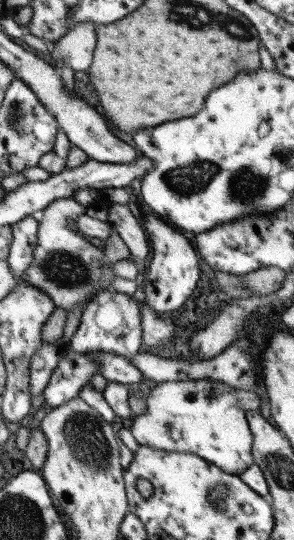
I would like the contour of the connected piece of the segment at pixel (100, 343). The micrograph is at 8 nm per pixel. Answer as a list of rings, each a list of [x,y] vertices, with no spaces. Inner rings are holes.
[[[112,288],[98,290],[94,298],[83,306],[81,318],[74,335],[70,338],[71,350],[79,353],[102,351],[130,357],[137,352],[141,342],[139,310],[132,295],[116,292]]]

